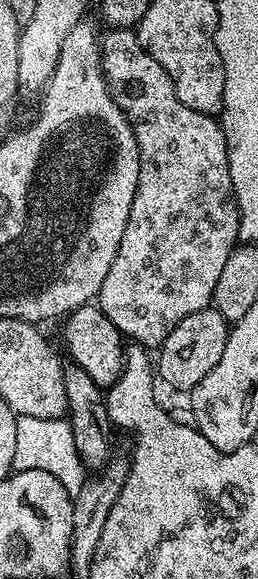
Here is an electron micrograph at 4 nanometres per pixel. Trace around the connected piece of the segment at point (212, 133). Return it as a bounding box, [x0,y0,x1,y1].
[96,29,239,348]

